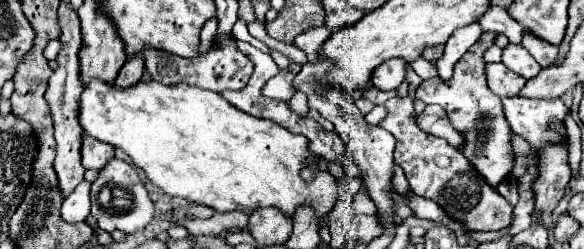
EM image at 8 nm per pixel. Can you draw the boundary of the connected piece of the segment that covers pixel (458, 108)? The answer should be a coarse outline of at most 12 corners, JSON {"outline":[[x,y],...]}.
{"outline":[[496,32],[458,60],[452,78],[416,88],[464,134],[462,152],[496,188],[512,172],[512,130],[486,84]]}

